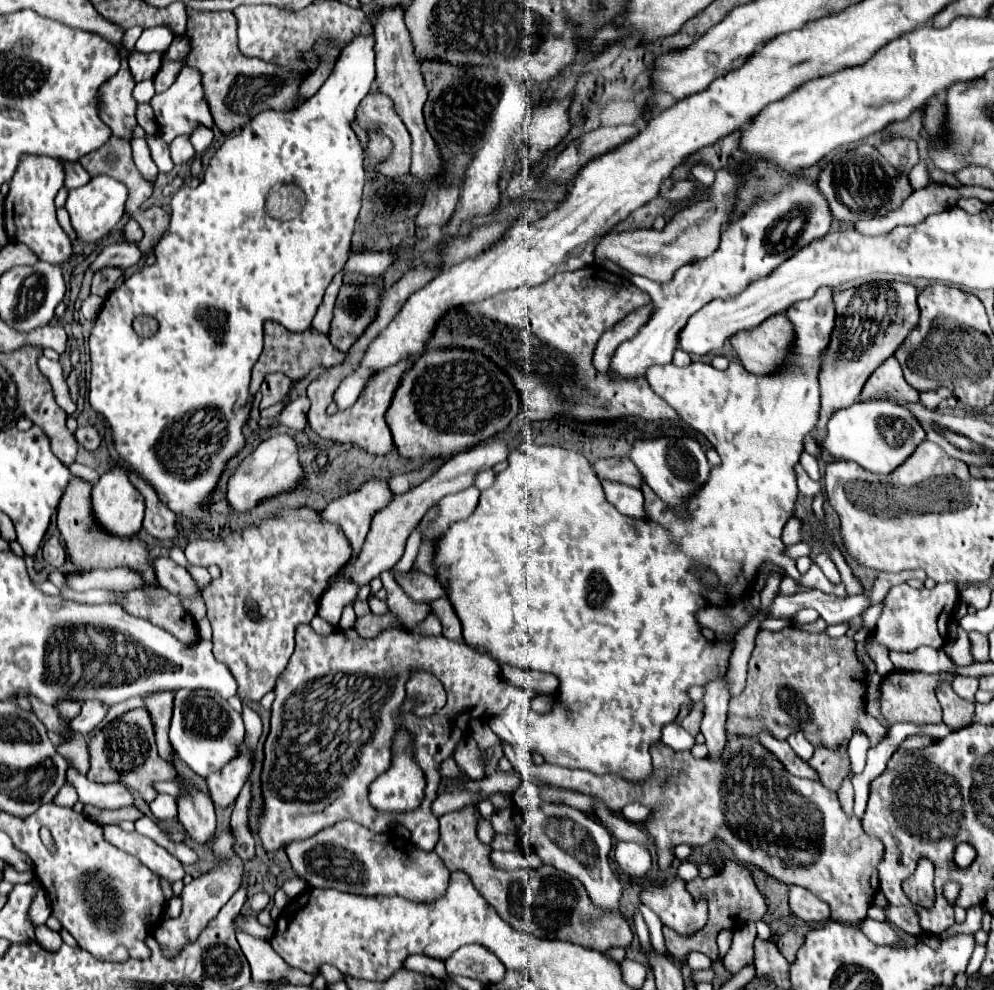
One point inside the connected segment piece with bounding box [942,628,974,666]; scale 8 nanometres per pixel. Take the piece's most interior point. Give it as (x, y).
(958, 651)

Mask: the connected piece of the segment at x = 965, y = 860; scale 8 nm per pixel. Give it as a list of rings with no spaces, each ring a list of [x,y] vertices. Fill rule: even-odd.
[[[958,844],[954,850],[954,862],[958,864],[958,868],[968,868],[976,858],[976,850],[972,844]]]

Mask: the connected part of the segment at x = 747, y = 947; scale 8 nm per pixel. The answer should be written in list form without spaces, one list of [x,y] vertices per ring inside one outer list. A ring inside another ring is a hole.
[[[754,922],[744,924],[740,930],[734,932],[732,948],[724,956],[722,964],[730,974],[738,974],[744,966],[754,964],[754,938],[756,938],[756,926]]]

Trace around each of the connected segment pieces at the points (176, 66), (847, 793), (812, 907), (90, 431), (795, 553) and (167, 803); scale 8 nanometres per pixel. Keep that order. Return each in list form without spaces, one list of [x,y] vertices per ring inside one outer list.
[[[164,62],[162,68],[158,70],[158,74],[154,76],[154,88],[156,88],[156,92],[168,90],[174,84],[178,72],[180,72],[180,62]]]
[[[850,776],[842,782],[840,790],[838,790],[838,798],[840,798],[840,804],[842,804],[842,810],[850,816],[854,814],[854,790],[852,790],[852,782],[850,782]]]
[[[790,886],[790,908],[798,918],[808,922],[822,922],[830,918],[830,908],[800,886]]]
[[[94,426],[78,428],[74,436],[76,436],[78,444],[82,444],[86,450],[96,450],[100,446],[100,434],[98,434],[98,430]]]
[[[800,542],[792,546],[787,546],[785,553],[792,559],[797,560],[802,556],[808,556],[811,553],[811,548],[807,543]]]
[[[160,794],[150,802],[150,810],[156,818],[176,818],[176,798],[170,794]]]

